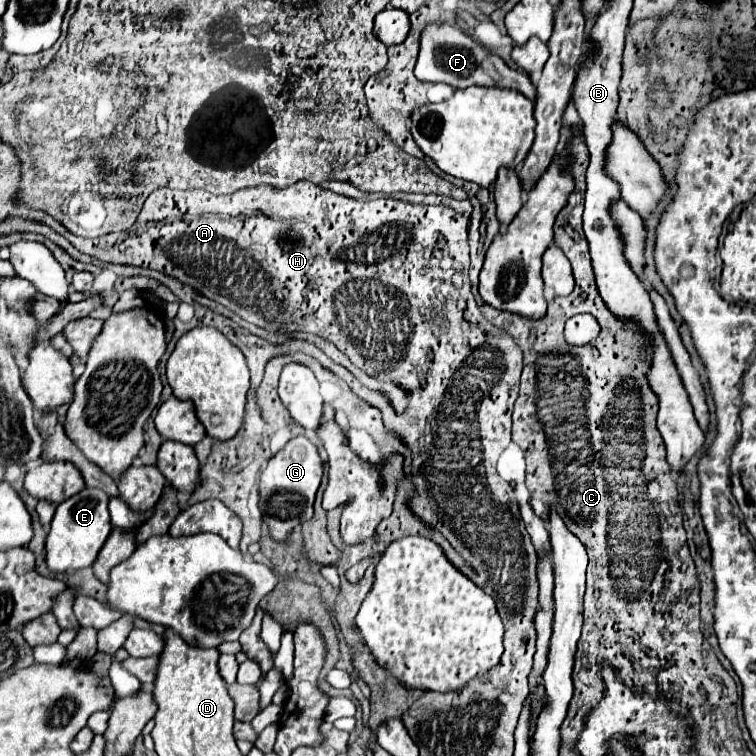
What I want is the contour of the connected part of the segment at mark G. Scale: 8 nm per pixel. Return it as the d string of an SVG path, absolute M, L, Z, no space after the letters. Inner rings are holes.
M305 435L291 439L277 455L267 461L267 467L263 469L259 481L259 509L263 511L263 523L269 527L269 533L275 541L287 541L297 525L313 517L313 501L321 485L323 471L325 465L319 457L317 445Z

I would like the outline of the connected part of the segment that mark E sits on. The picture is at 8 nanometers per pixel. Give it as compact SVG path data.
M83 489L71 499L57 505L55 517L51 521L51 531L45 543L47 567L55 573L69 573L91 567L101 551L105 539L111 533L111 519L107 511L107 495L101 489Z

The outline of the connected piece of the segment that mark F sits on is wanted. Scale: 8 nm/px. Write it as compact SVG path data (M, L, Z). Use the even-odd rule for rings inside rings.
M429 25L421 33L421 51L419 59L415 65L415 77L421 81L431 81L431 83L449 83L455 85L457 89L469 87L469 85L485 85L485 87L509 87L521 91L525 97L535 101L535 85L531 77L525 71L515 71L507 67L507 63L489 53L485 47L469 39L461 29L453 25Z

